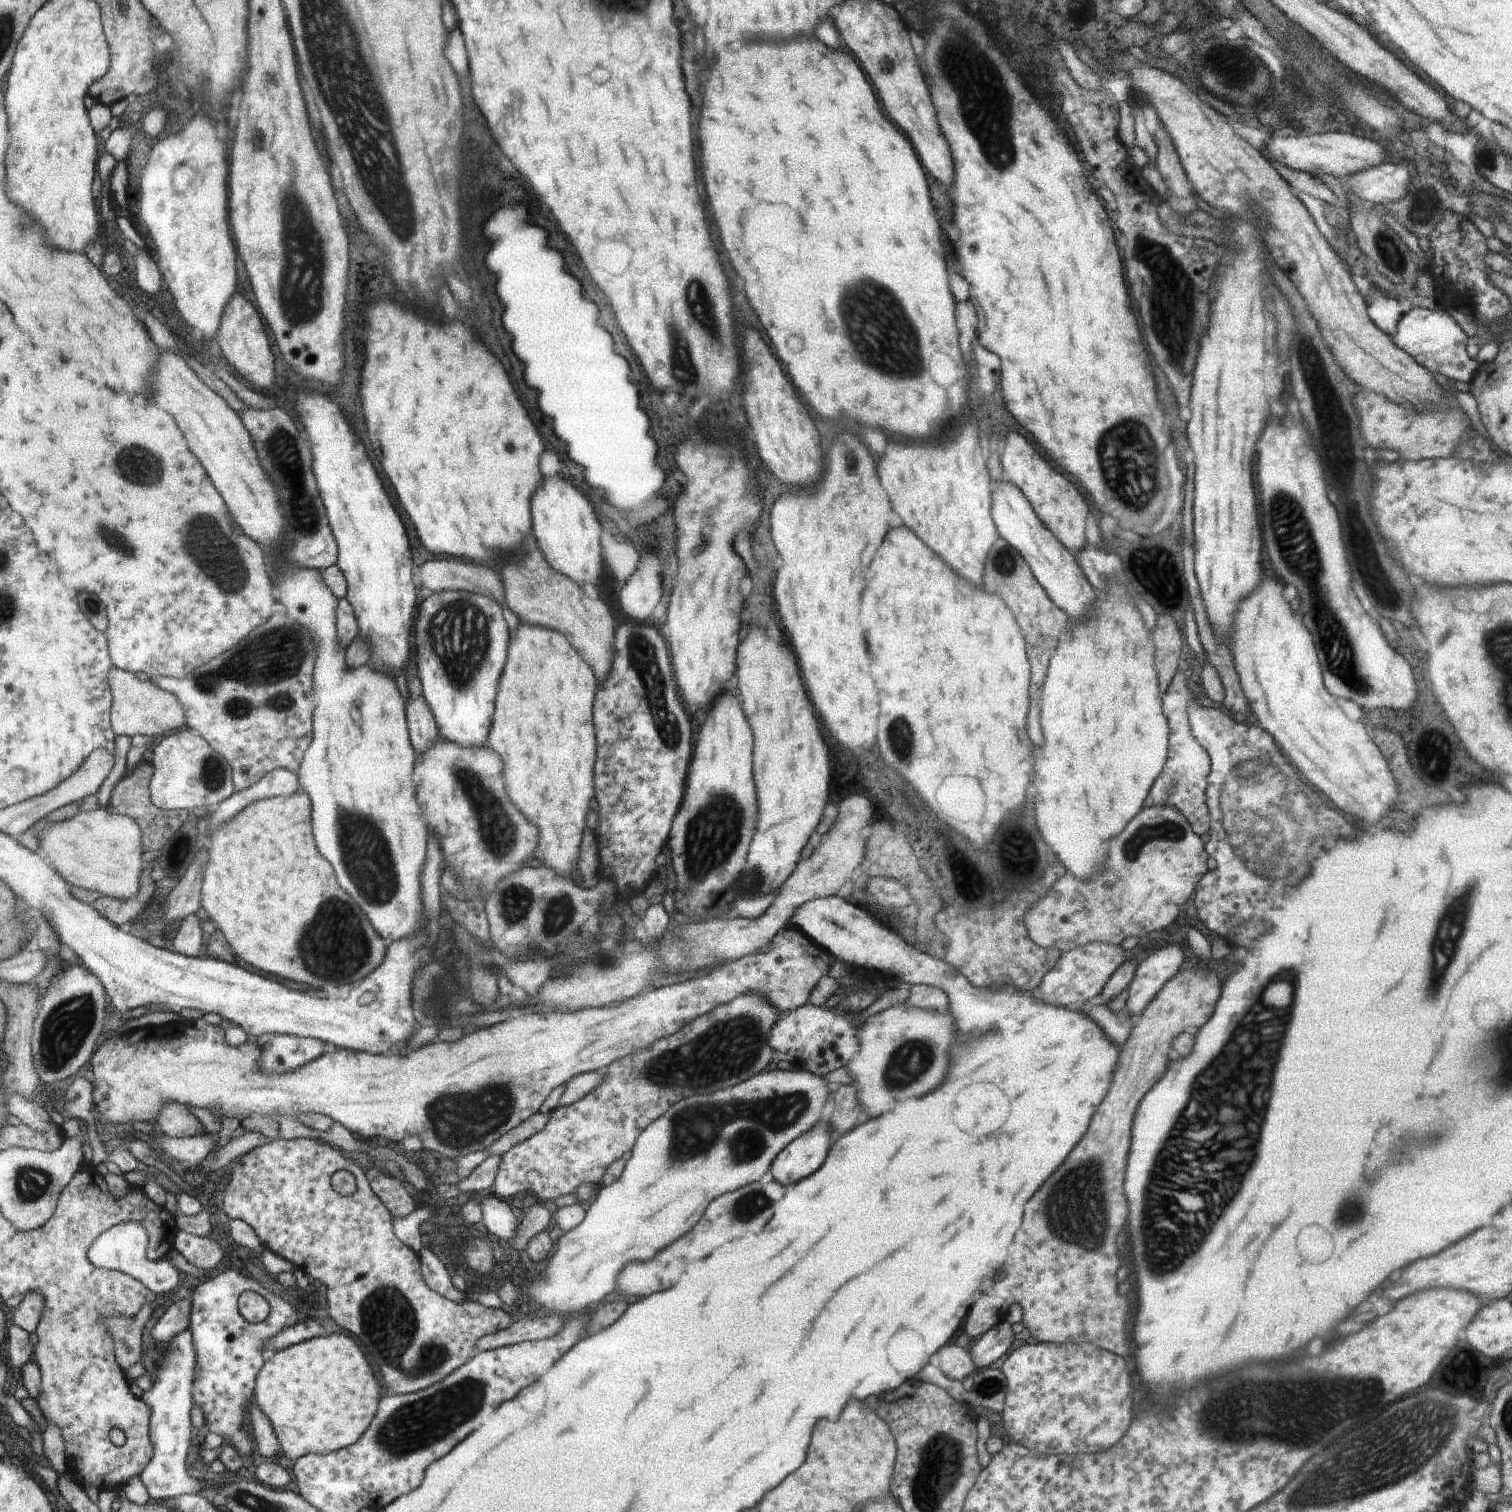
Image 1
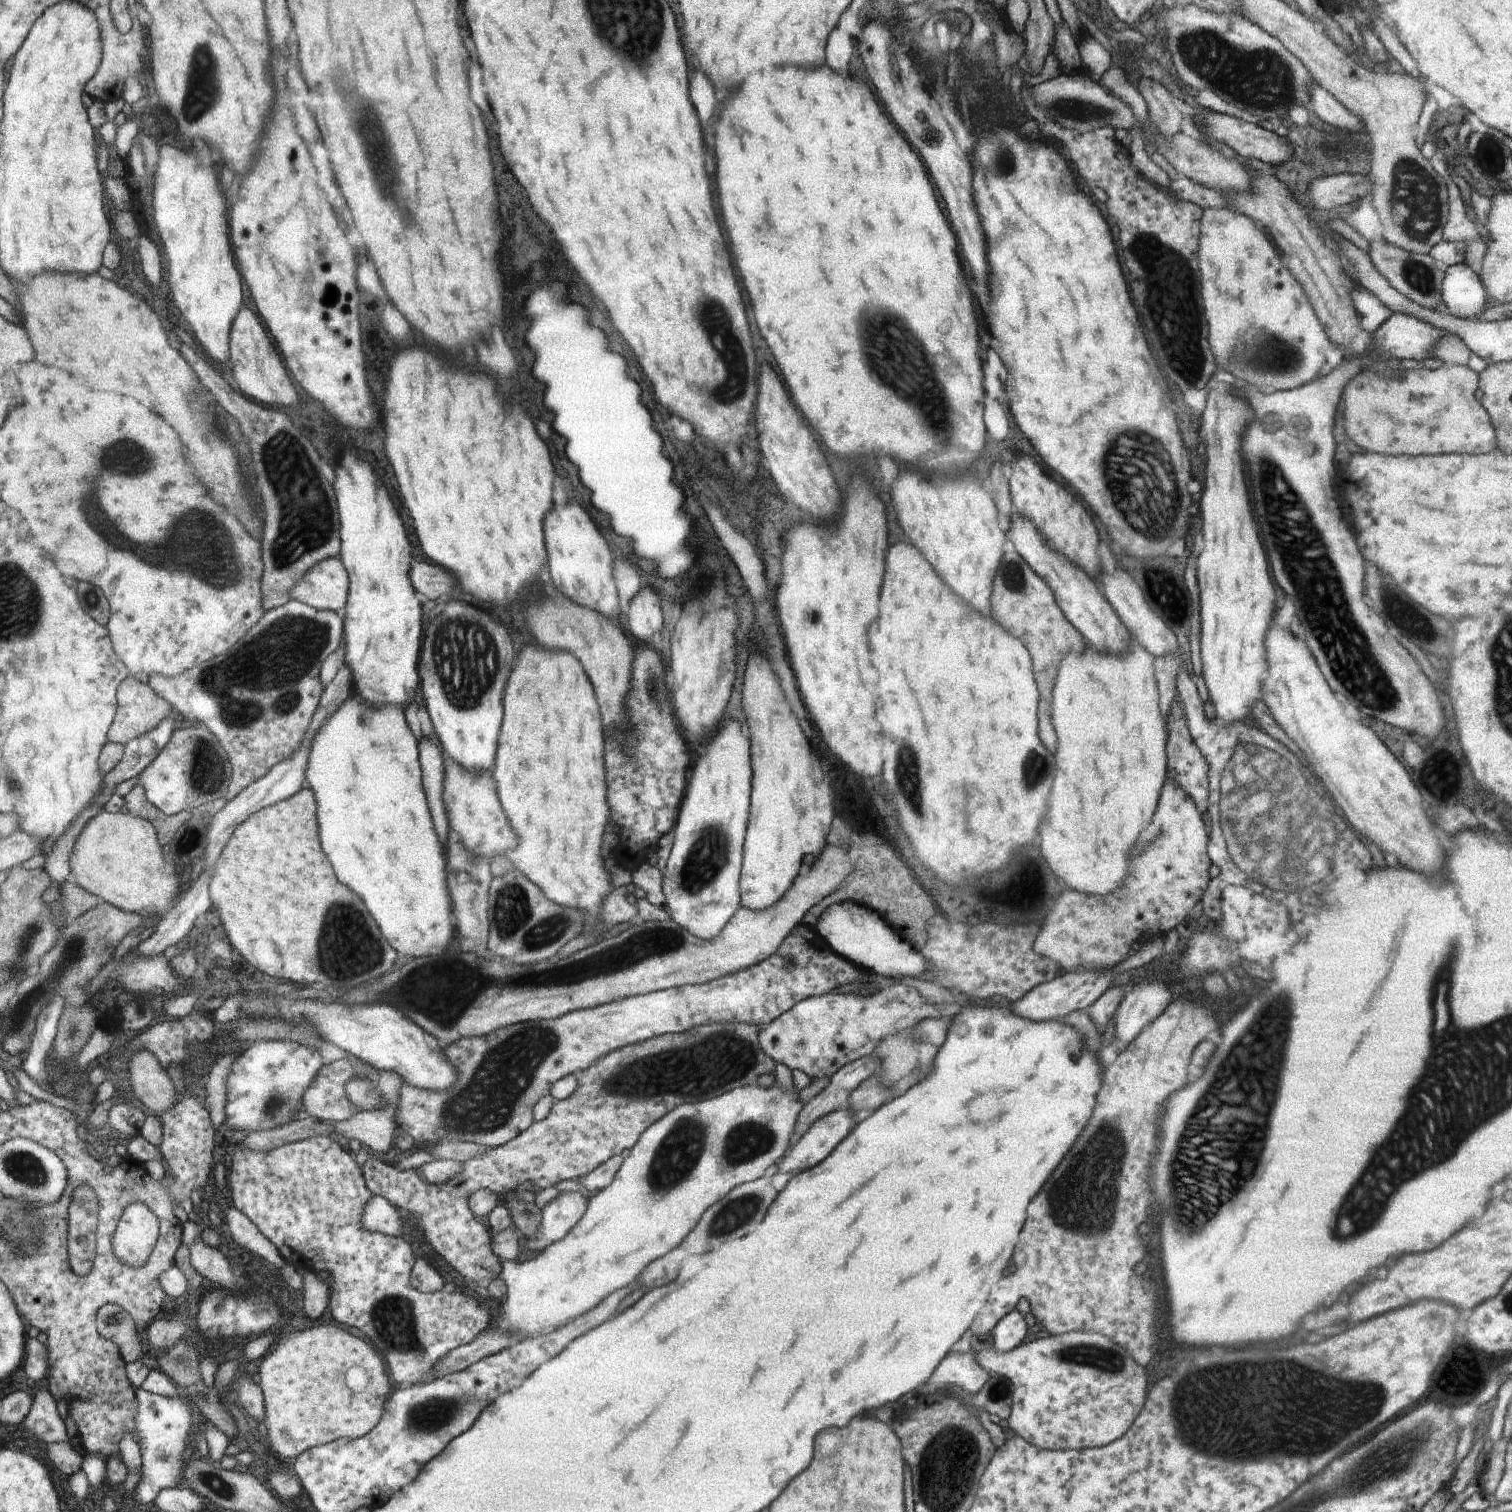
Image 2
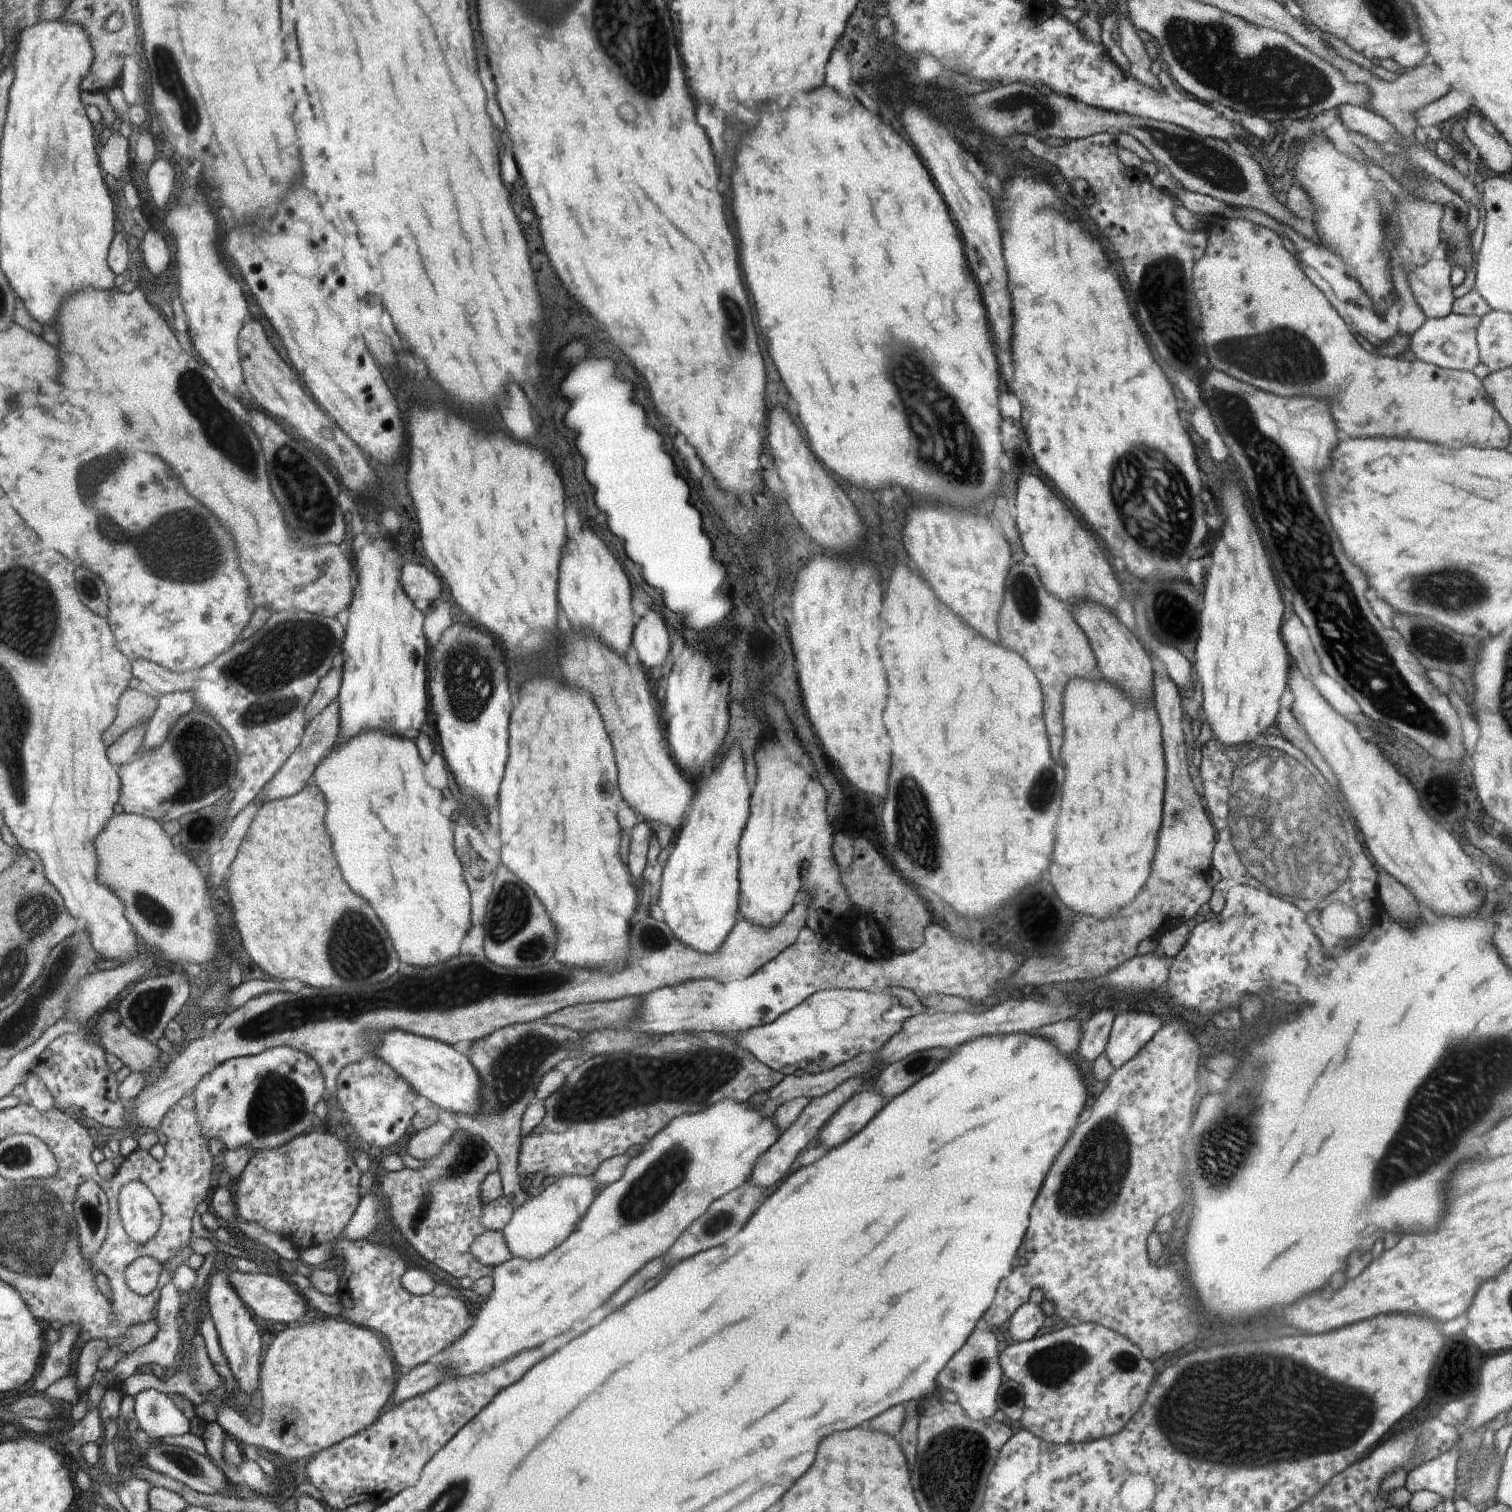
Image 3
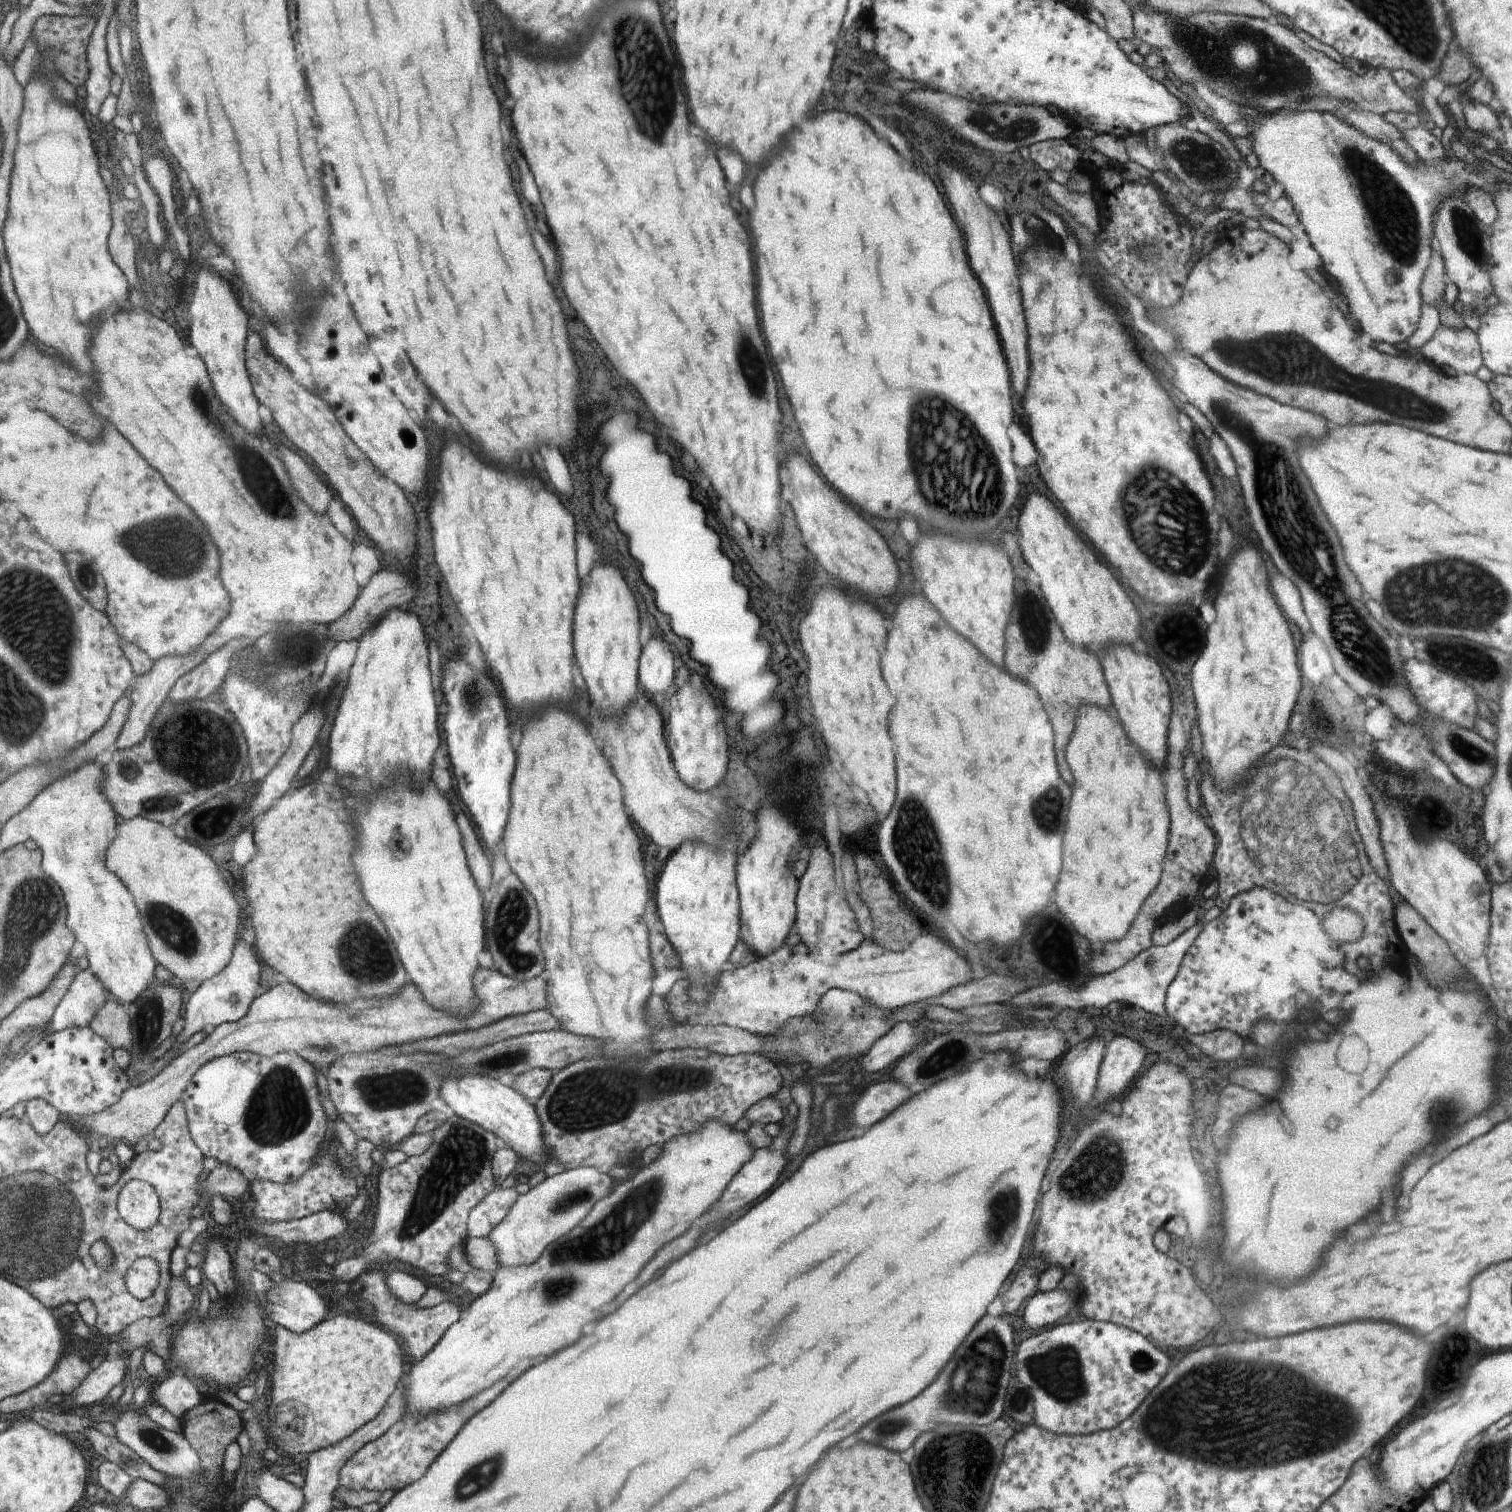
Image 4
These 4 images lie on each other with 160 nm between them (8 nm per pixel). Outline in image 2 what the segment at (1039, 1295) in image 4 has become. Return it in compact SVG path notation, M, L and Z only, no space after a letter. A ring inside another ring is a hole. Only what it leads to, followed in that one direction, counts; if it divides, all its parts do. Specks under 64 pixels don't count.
M1017 1311L1003 1316L991 1330L992 1349L1005 1353L1016 1348L1024 1340L1028 1329L1024 1317Z

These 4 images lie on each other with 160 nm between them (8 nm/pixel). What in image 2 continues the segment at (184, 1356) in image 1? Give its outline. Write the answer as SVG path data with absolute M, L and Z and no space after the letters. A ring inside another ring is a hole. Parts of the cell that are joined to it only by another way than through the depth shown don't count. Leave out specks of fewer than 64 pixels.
M137 1388L139 1402L137 1420L137 1436L141 1450L141 1478L131 1499L137 1507L139 1504L148 1506L158 1493L173 1489L182 1481L183 1462L189 1452L189 1440L196 1418L193 1417L193 1406L188 1400L176 1395L164 1396L146 1392Z

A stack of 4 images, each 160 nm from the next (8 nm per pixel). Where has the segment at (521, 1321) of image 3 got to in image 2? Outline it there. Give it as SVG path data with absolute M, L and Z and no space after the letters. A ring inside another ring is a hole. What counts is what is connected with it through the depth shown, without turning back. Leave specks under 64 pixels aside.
M776 1082L769 1088L764 1088L758 1084L736 1087L729 1090L728 1093L721 1094L720 1097L706 1100L700 1099L698 1102L693 1103L685 1102L677 1106L676 1109L669 1110L665 1114L666 1118L662 1117L662 1122L653 1122L654 1126L650 1125L650 1130L646 1130L646 1134L641 1134L642 1142L638 1142L638 1146L634 1145L634 1148L628 1151L614 1180L606 1188L597 1191L593 1195L588 1195L588 1208L585 1210L585 1216L577 1222L577 1225L561 1241L553 1242L552 1245L547 1246L532 1260L522 1260L521 1262L502 1261L502 1281L507 1286L507 1294L502 1302L503 1316L505 1318L505 1322L502 1323L503 1327L518 1333L520 1340L536 1333L554 1330L554 1328L565 1324L566 1321L588 1313L590 1309L604 1301L610 1293L634 1285L637 1278L641 1276L652 1262L656 1261L658 1257L666 1256L677 1248L698 1224L703 1212L709 1206L728 1196L736 1186L764 1177L766 1173L774 1169L776 1164L778 1164L778 1160L782 1158L782 1154L786 1154L786 1150L788 1150L788 1146L792 1142L792 1136L794 1136L794 1126L798 1126L802 1110L808 1104L808 1101L800 1099L799 1091L797 1088L795 1088L795 1091L782 1090Z

